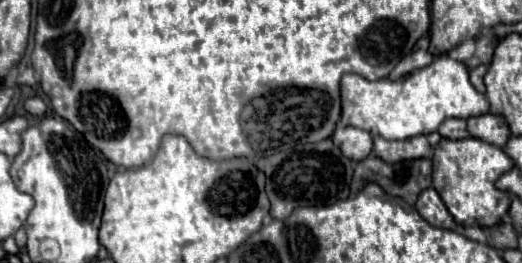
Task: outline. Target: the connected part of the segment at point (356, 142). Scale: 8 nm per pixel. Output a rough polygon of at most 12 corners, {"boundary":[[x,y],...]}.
{"boundary":[[352,126],[336,128],[332,140],[356,162],[372,152],[372,136]]}

